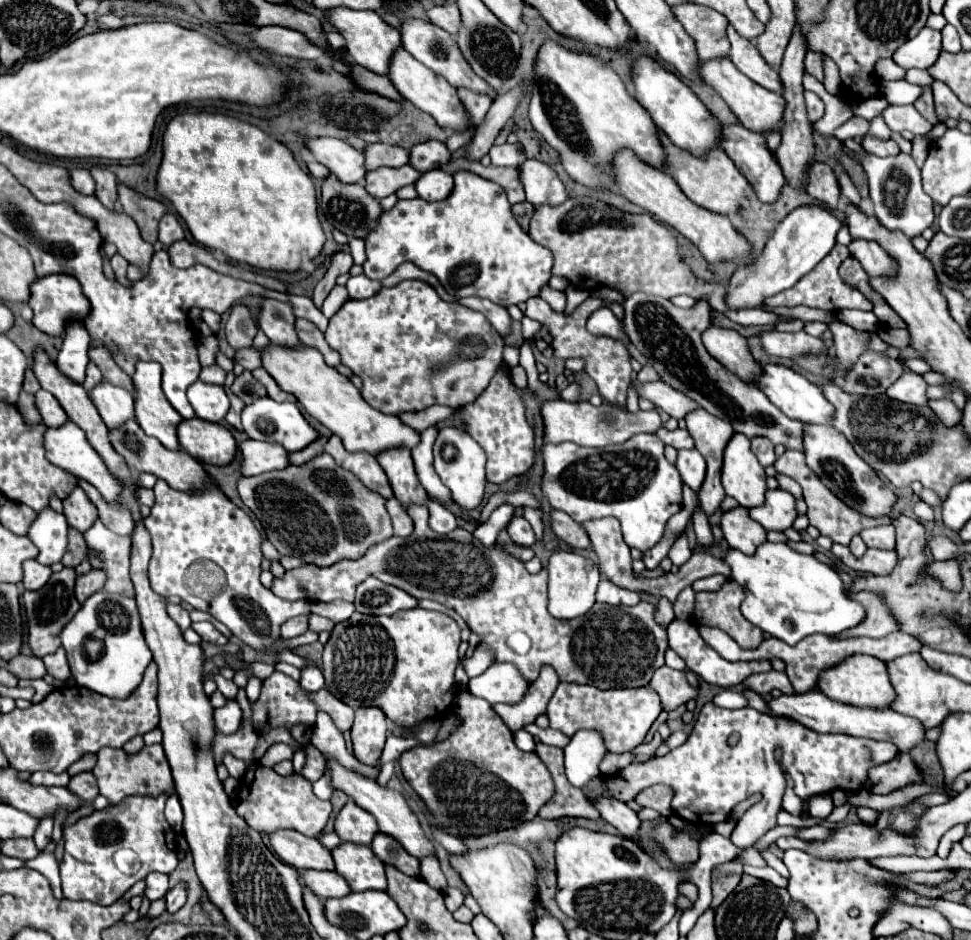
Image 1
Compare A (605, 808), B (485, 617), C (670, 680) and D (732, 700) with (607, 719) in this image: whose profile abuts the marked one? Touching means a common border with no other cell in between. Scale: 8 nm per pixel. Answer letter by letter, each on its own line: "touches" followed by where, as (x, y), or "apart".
A: apart
B: touches (603, 689)
C: touches (658, 695)
D: apart

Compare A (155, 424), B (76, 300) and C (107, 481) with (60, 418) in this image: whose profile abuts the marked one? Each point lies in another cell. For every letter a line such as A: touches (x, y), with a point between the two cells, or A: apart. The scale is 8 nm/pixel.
A: apart
B: apart
C: touches (60, 426)

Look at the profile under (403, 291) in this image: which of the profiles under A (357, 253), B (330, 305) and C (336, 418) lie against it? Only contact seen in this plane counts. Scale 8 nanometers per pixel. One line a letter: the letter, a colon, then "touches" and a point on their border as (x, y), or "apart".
A: apart
B: touches (339, 308)
C: touches (373, 406)

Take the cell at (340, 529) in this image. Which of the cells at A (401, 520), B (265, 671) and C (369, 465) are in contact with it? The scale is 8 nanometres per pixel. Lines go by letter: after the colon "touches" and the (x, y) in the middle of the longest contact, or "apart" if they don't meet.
A: touches (389, 516)
B: apart
C: touches (355, 476)

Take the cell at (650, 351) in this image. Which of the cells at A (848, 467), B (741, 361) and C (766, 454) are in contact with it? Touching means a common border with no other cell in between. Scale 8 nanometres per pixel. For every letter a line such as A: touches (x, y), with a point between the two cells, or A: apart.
A: touches (802, 437)
B: touches (719, 361)
C: touches (765, 438)

